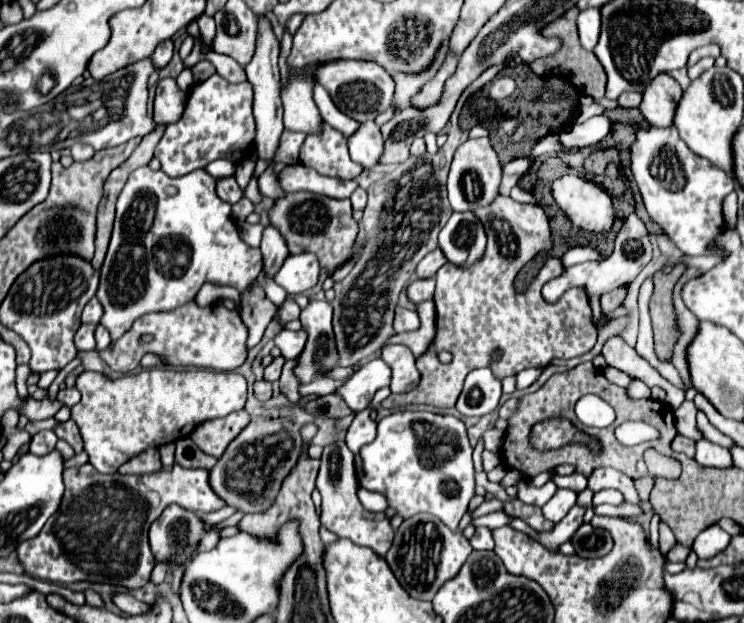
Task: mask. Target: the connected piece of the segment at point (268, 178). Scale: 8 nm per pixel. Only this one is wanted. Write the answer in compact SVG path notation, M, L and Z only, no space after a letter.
M273 164L259 176L259 192L263 196L269 196L271 200L277 200L285 194L281 192L281 188L277 188L277 172L273 172Z

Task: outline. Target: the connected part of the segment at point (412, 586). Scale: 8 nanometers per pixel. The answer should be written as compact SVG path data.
M415 514L405 518L403 524L395 532L393 548L387 552L385 560L399 580L399 584L407 590L409 596L417 600L431 602L437 590L451 578L457 576L469 554L473 552L469 540L461 532L449 530L439 518L429 514Z

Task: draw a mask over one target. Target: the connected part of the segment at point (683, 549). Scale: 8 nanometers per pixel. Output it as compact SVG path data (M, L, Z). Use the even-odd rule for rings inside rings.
M677 542L677 544L667 552L667 560L669 560L669 562L683 562L683 560L687 558L687 554L689 554L689 548Z

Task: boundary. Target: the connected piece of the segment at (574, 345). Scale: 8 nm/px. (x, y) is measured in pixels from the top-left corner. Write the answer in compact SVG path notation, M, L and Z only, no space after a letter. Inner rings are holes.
M499 194L489 206L471 210L479 222L485 228L487 234L487 248L481 260L475 264L463 268L457 264L447 262L445 254L441 250L429 252L417 266L419 278L437 278L437 290L435 290L435 306L437 306L437 334L433 338L433 344L427 354L417 358L417 368L421 374L421 382L417 388L405 394L391 394L381 406L383 408L401 408L407 404L429 404L435 408L453 408L465 376L475 368L491 368L497 378L519 374L525 368L539 368L547 366L553 358L573 358L589 352L597 340L597 328L591 324L591 308L589 298L581 288L571 288L563 294L563 298L554 304L547 304L541 296L541 286L529 286L523 292L515 290L515 276L517 272L533 260L539 252L553 248L549 218L543 212L541 206L533 204L517 204L515 200ZM449 350L453 354L453 360L449 364L441 364L437 358L437 352ZM499 352L497 358L493 354Z

